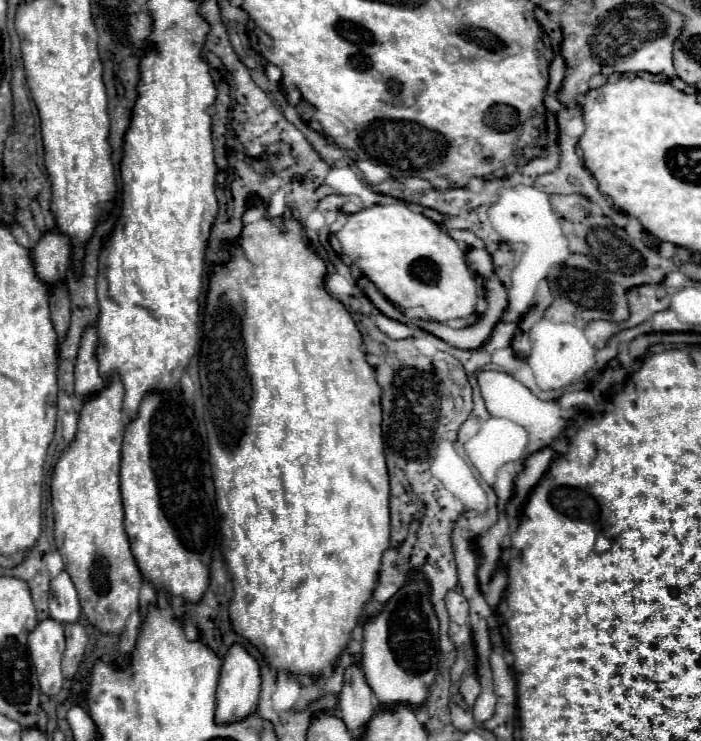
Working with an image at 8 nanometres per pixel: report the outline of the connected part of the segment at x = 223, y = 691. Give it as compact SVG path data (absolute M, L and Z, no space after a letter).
M233 644L223 660L219 688L217 688L217 710L215 710L215 722L217 724L231 724L241 722L249 714L257 710L257 698L259 698L259 686L261 686L261 674L259 664L255 658L249 656L249 652L241 644Z

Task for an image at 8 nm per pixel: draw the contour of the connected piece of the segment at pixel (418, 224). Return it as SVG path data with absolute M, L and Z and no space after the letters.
M391 204L391 206L371 206L363 208L355 214L347 216L347 224L335 234L341 242L343 254L353 258L353 264L377 286L377 290L395 306L407 310L421 306L425 308L427 316L435 322L447 322L457 318L475 316L475 302L477 302L477 282L471 274L465 250L459 244L443 234L435 222L425 218L423 214L411 212L405 204Z

